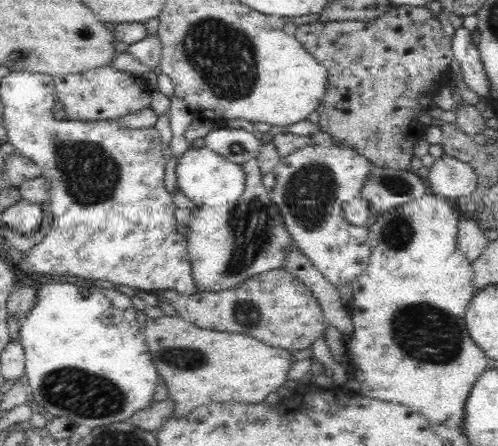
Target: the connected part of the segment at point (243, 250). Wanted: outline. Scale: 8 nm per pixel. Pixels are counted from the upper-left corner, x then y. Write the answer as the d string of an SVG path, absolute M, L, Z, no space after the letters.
M256 159L241 164L246 173L246 190L235 202L225 203L217 207L202 206L196 209L196 214L191 218L187 235L187 252L190 255L192 276L196 288L200 292L213 290L228 290L236 288L244 280L252 278L255 274L262 274L267 270L282 269L287 257L287 252L298 250L294 239L284 226L280 209L268 197L268 191L261 182L261 173Z

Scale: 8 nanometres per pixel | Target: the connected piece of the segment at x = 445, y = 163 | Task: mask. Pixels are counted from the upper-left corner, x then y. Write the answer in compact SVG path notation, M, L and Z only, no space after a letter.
M444 152L436 158L425 181L432 194L451 201L471 195L477 186L473 168Z

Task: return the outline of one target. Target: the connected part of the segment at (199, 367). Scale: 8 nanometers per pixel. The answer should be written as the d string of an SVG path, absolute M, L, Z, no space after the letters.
M177 315L162 316L153 321L148 319L142 334L149 346L152 362L158 369L159 378L166 382L167 396L175 404L173 416L176 419L190 414L202 405L227 402L244 405L264 403L270 393L276 392L286 382L288 372L298 360L292 350L270 346L247 334L203 329Z

